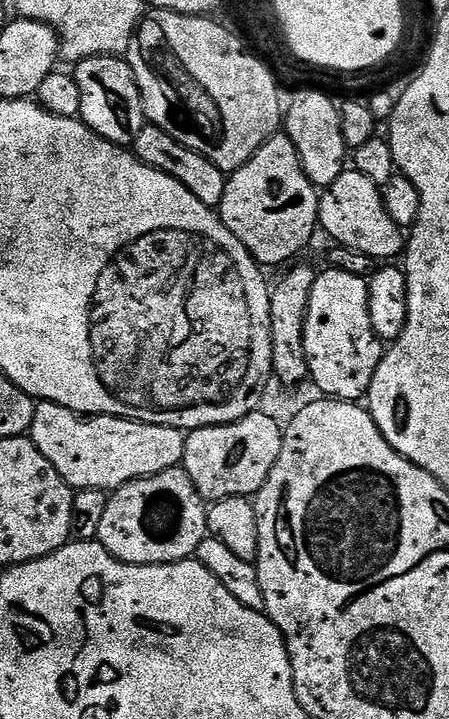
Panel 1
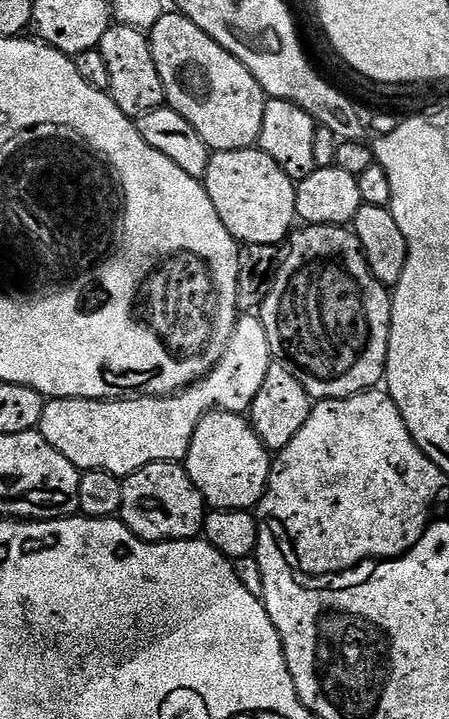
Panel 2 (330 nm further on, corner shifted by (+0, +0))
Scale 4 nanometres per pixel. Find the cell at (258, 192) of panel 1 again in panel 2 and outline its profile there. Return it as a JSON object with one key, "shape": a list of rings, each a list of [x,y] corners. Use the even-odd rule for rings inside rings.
{"shape":[[[259,147],[212,152],[202,183],[231,239],[244,244],[276,246],[293,231],[292,220],[297,219],[296,184]]]}

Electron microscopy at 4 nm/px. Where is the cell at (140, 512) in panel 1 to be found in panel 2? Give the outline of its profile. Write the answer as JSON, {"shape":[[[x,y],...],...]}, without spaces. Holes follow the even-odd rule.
{"shape":[[[183,463],[147,464],[122,480],[122,506],[118,516],[140,540],[194,540],[204,531],[206,505],[188,477]]]}

